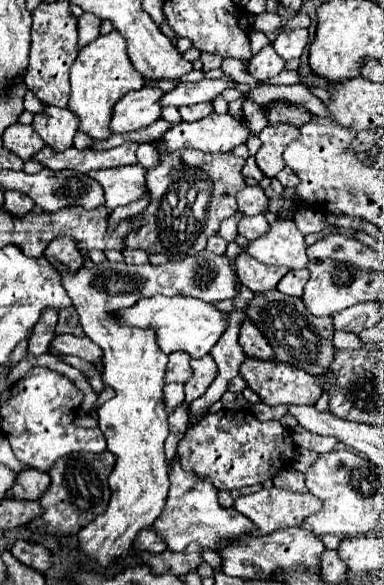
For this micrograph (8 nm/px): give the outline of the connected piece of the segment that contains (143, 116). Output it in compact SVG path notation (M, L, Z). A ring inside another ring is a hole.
M143 87L141 91L127 93L113 109L111 131L113 133L131 133L141 127L151 125L161 117L159 99L163 97L161 89Z

